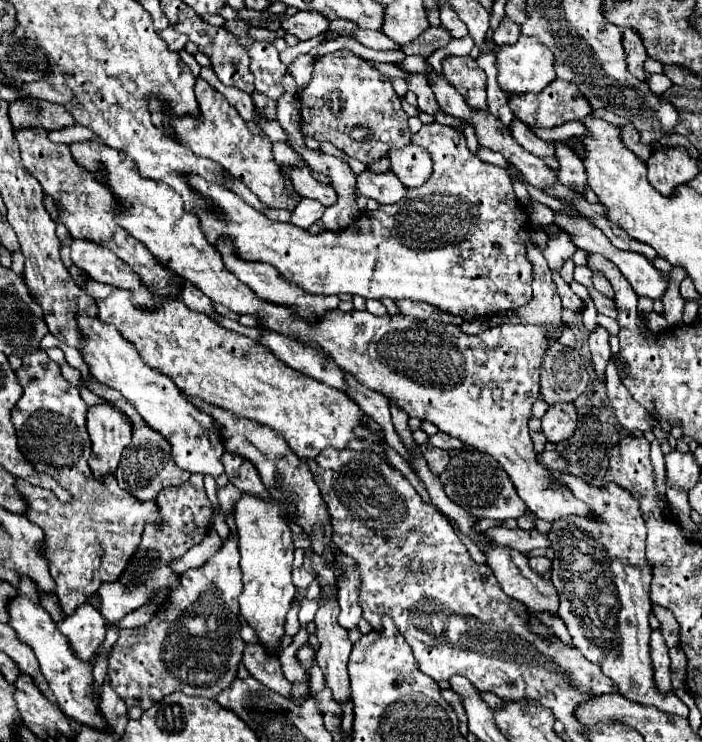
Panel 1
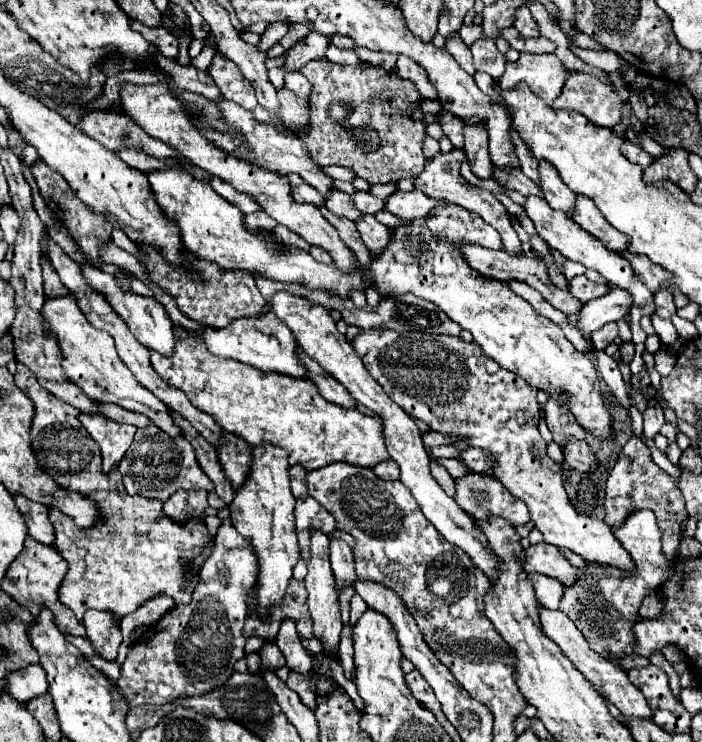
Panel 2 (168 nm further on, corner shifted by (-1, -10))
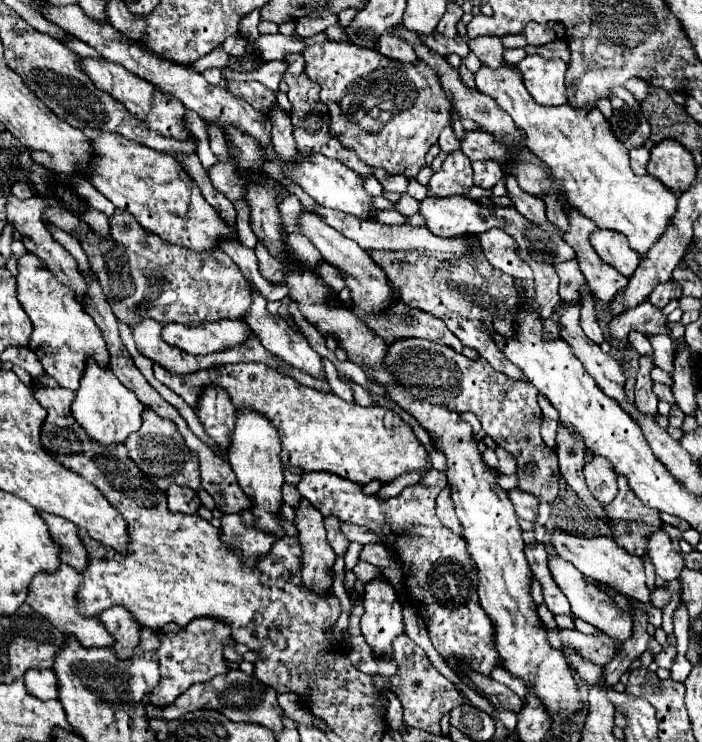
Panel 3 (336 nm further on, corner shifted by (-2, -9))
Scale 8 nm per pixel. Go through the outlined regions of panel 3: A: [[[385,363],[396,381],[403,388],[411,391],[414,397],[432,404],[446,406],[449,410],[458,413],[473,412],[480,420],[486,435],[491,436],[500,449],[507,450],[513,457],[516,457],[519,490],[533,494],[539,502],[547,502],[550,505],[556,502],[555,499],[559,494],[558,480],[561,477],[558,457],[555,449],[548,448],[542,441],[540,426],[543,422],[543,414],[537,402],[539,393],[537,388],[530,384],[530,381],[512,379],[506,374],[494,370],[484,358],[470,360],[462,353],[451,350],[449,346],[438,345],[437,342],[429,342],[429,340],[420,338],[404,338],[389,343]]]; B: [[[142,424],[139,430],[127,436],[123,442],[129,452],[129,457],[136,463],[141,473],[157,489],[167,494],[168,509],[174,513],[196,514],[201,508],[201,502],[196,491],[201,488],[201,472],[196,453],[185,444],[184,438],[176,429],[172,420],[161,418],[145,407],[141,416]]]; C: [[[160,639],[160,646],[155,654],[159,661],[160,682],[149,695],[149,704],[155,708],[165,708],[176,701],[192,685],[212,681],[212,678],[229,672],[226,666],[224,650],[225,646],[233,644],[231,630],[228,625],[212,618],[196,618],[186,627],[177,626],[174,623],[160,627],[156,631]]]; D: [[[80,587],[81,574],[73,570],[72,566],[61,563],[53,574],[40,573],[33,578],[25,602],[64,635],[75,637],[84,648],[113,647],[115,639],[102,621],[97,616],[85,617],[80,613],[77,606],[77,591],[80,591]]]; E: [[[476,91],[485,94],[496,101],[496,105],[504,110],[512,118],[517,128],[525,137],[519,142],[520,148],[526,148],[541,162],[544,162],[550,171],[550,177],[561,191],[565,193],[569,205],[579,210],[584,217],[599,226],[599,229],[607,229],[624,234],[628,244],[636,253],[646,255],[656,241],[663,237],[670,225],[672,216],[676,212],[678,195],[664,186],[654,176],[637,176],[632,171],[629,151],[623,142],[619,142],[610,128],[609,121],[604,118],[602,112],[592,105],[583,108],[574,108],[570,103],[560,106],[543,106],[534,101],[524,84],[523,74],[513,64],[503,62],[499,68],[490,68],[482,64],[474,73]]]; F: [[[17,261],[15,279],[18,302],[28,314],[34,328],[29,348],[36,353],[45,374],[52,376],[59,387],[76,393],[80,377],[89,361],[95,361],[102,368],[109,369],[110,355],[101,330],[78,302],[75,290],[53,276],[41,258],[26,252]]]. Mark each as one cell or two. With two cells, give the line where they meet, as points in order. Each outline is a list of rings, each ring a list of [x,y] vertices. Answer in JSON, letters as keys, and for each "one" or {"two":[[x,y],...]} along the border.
{"A":"one","B":{"two":[[165,491],[173,482],[187,485],[195,491]]},"C":"one","D":"one","E":"one","F":"one"}

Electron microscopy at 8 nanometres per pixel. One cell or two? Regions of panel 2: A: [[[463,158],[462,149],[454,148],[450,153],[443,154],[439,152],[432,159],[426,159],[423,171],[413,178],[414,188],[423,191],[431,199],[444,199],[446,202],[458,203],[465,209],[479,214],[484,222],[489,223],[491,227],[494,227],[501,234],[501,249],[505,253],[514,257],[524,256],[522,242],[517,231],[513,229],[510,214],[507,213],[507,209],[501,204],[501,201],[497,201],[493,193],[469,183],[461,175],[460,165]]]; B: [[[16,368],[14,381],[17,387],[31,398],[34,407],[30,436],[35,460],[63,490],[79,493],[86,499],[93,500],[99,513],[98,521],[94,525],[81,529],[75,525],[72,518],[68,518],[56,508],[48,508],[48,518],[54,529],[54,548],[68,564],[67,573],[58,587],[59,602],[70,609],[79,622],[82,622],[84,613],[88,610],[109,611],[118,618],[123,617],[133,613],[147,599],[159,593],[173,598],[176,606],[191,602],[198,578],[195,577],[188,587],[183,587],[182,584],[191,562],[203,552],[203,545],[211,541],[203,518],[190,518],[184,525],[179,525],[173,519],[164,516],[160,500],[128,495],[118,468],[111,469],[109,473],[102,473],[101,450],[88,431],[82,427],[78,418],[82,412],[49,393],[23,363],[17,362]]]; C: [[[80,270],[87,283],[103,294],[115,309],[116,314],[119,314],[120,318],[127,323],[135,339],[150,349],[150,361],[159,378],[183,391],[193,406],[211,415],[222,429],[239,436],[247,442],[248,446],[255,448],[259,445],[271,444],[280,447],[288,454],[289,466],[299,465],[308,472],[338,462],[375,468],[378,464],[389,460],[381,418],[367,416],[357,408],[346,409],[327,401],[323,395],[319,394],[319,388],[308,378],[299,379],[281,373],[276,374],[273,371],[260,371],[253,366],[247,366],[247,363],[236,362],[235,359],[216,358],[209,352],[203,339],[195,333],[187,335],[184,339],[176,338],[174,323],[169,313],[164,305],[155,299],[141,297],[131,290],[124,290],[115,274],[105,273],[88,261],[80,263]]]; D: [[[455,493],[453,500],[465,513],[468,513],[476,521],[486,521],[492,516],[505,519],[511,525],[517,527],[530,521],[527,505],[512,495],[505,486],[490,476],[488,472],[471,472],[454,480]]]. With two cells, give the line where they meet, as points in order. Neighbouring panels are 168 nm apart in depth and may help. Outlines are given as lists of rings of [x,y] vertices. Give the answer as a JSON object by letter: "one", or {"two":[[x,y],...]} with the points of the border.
{"A":"one","B":"one","C":{"two":[[176,338],[170,354],[163,355],[154,349],[150,350]]},"D":"one"}

